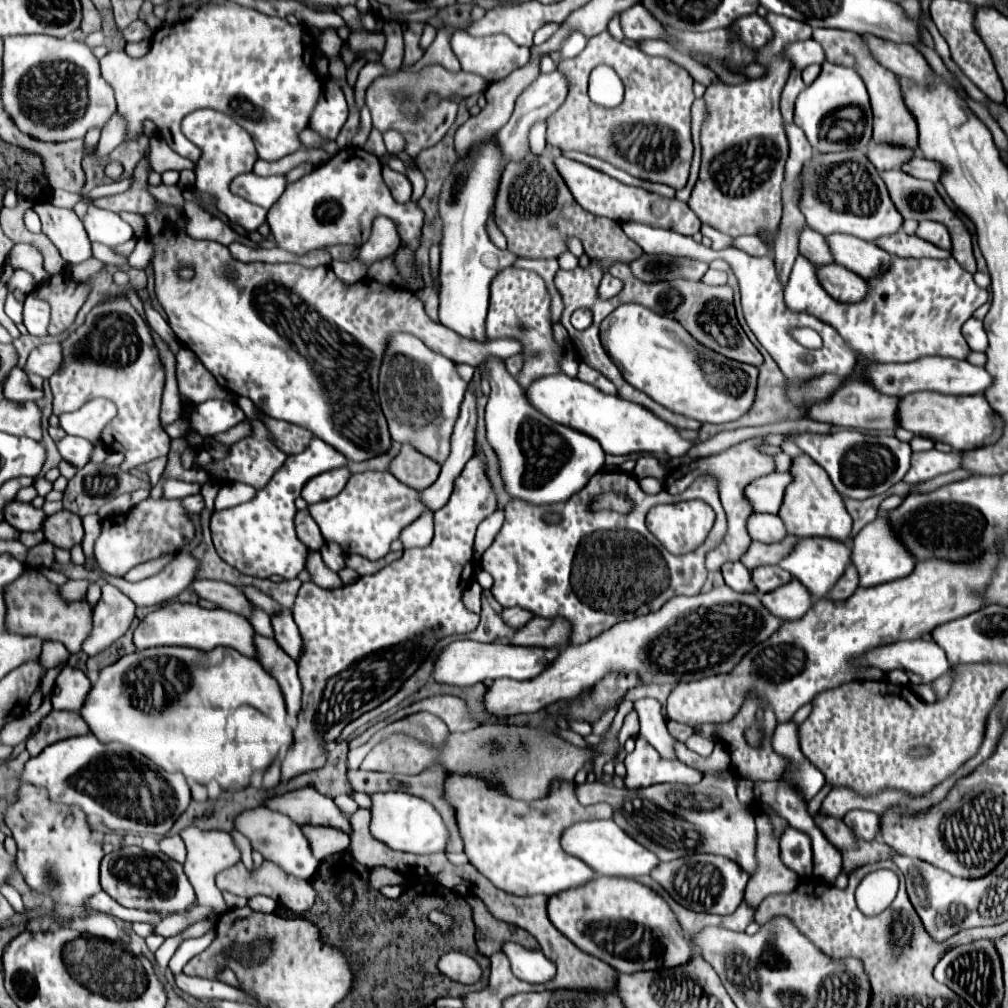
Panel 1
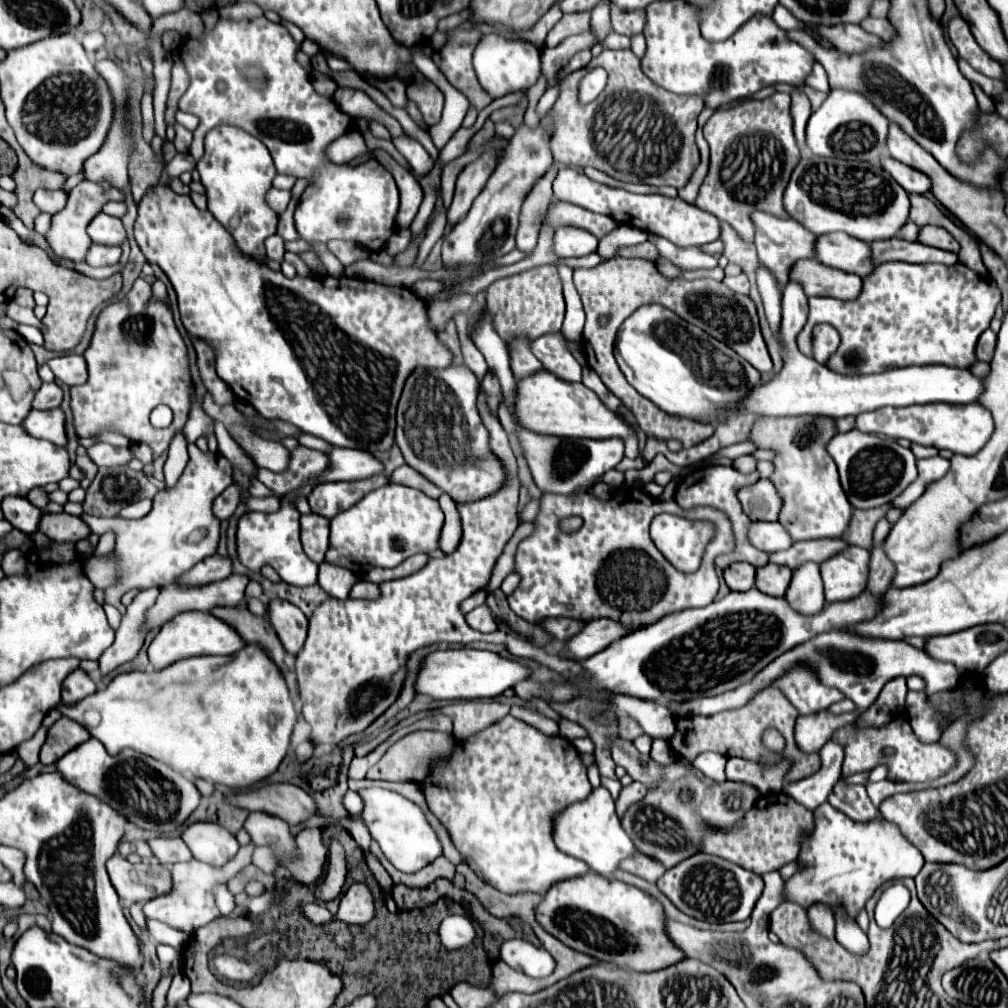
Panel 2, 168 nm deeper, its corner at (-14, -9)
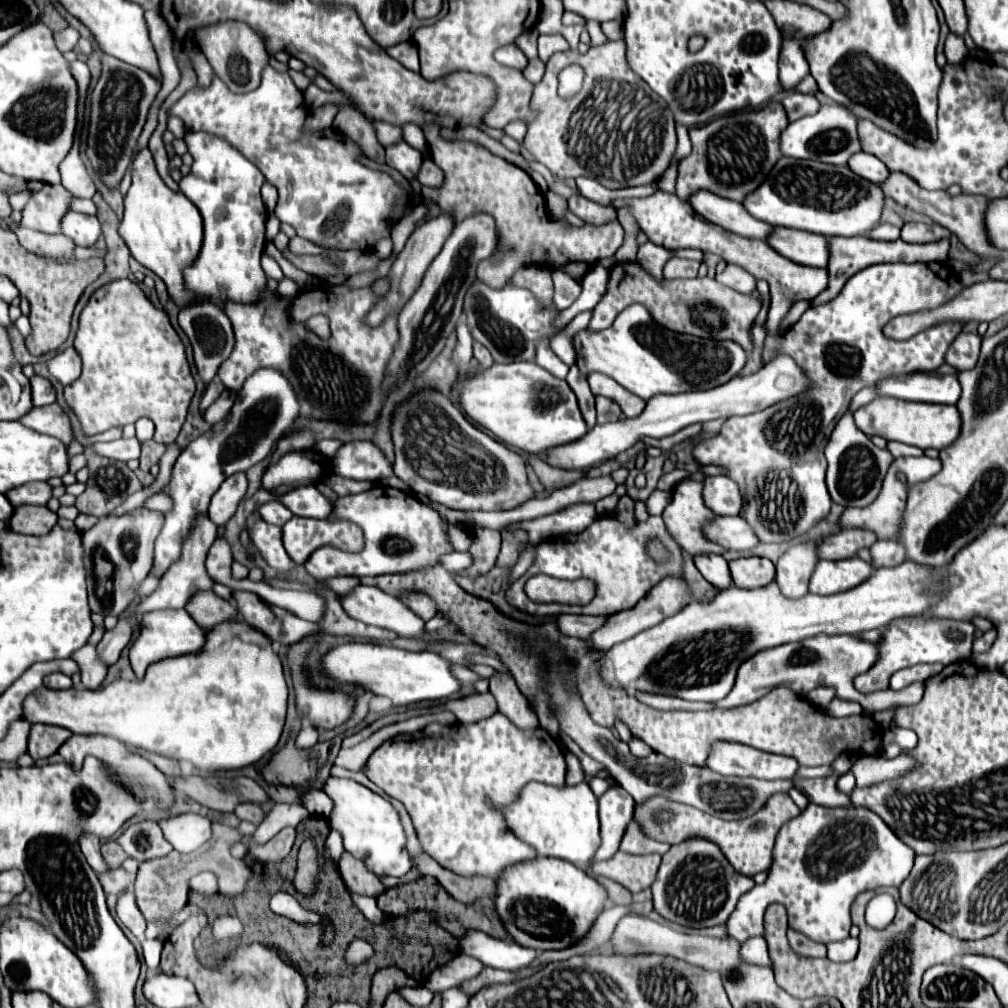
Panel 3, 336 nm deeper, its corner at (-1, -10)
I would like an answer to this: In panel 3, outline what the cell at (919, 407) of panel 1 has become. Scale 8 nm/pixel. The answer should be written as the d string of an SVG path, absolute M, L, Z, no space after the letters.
M876 397L868 405L854 411L854 421L860 431L868 437L878 435L886 441L900 441L920 449L944 449L960 435L960 413L956 405L936 405L936 403L910 403L904 399Z

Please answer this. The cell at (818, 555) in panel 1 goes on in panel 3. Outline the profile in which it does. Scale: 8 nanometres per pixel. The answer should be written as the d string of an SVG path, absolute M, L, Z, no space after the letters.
M858 557L844 561L818 561L816 571L810 579L810 593L816 595L834 595L856 587L866 577L870 577L874 567L864 563Z

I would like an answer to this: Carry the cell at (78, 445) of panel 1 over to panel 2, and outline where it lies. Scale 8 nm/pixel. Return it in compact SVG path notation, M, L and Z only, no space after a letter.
M93 444L91 448L87 448L87 456L101 468L101 466L119 466L119 464L127 464L133 454L129 452L129 448L117 448L111 444Z

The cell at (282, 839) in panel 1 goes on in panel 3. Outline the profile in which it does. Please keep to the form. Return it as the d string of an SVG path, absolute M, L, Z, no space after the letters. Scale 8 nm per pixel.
M240 803L236 809L234 809L234 813L244 821L252 821L252 823L260 823L262 821L262 817L264 817L264 811L260 809L260 805L256 805L256 803Z

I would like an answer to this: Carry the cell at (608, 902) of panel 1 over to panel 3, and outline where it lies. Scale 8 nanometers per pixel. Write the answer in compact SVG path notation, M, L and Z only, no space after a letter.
M538 857L532 859L530 863L518 863L514 867L506 867L502 879L496 879L496 883L498 883L498 895L494 895L494 905L498 917L502 919L502 925L506 927L506 931L510 931L510 937L516 943L532 947L536 951L566 949L572 943L576 943L576 939L582 939L606 903L606 891L596 879L592 879L586 871L578 869L576 865L554 857Z

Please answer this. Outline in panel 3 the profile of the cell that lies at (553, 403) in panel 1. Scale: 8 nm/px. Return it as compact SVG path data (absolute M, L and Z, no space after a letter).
M534 361L508 363L508 365L494 363L486 371L476 371L476 373L458 377L452 383L452 391L458 391L460 407L464 409L464 413L470 419L474 419L480 427L488 429L500 441L504 441L508 447L514 447L514 449L522 449L522 451L528 451L528 453L544 453L550 447L572 443L588 431L586 423L580 415L578 403L574 399L574 393L570 391L568 383L554 377L554 375L550 375L548 371L538 367Z

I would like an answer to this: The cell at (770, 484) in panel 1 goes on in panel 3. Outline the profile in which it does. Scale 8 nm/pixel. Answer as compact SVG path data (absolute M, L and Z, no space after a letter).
M724 475L706 477L702 497L714 515L738 515L744 503L738 485Z

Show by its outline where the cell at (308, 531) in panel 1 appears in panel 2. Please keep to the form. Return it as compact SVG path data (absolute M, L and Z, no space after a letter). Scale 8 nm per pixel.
M319 514L301 516L301 542L307 556L321 564L329 550L329 520Z

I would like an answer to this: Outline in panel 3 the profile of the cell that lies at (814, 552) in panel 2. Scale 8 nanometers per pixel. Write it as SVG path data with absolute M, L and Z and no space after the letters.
M842 529L842 531L826 537L818 545L818 555L820 555L820 559L830 559L830 561L850 559L850 557L856 557L858 549L862 549L862 547L870 549L874 543L876 543L876 535L872 531Z

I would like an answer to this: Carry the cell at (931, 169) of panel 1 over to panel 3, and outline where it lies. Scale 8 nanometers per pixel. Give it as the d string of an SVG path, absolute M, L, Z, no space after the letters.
M860 151L858 155L852 155L848 159L848 167L856 175L862 175L862 179L868 179L872 183L882 183L890 175L886 165L880 159L876 159L870 153L864 153L864 151Z

